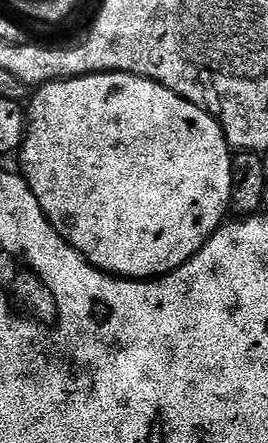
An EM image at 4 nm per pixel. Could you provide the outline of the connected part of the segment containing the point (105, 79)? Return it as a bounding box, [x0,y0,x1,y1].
[18,72,233,280]

